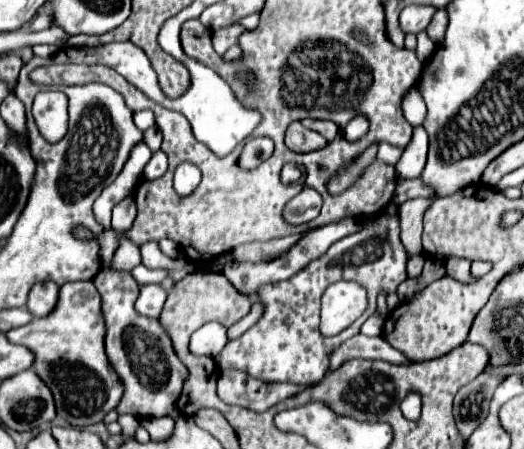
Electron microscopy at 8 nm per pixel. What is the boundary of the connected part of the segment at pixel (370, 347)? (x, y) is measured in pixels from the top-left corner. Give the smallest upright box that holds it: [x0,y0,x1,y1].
[330,333,408,371]

